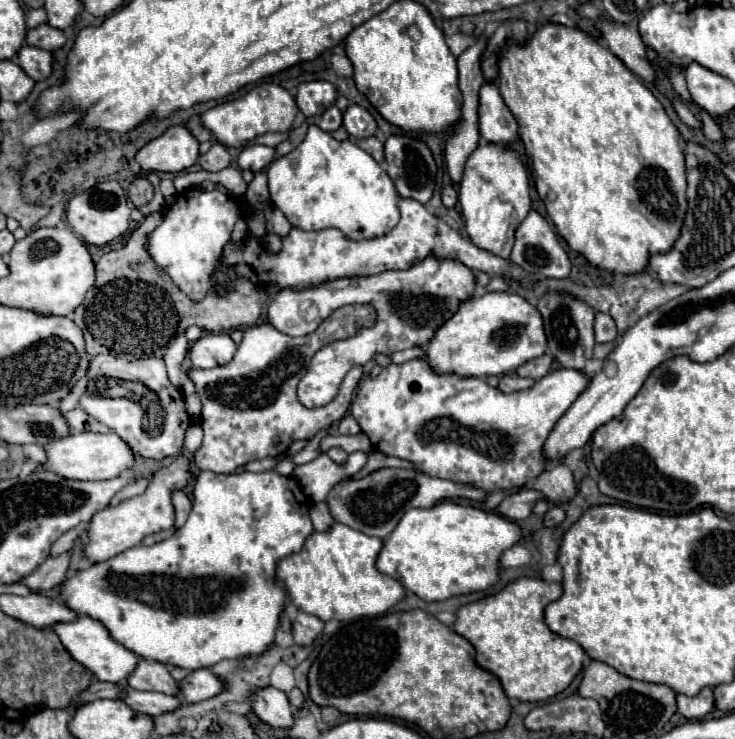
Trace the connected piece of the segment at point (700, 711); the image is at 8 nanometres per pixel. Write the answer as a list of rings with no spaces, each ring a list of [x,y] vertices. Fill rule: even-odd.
[[[704,688],[698,696],[678,694],[676,700],[678,700],[678,712],[688,720],[704,718],[708,712],[714,710],[714,692],[712,692],[712,688]]]

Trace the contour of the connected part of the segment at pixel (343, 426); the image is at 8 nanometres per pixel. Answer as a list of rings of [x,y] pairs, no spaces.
[[[348,414],[348,416],[344,416],[344,418],[340,420],[338,430],[340,430],[340,434],[358,434],[358,432],[360,432],[360,426],[358,426],[358,422]]]

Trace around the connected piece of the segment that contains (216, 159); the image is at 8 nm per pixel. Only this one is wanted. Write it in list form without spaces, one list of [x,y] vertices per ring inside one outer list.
[[[214,142],[212,148],[210,148],[204,156],[198,158],[198,164],[200,164],[204,170],[208,170],[208,172],[224,170],[224,168],[230,166],[230,162],[232,162],[232,156],[230,156],[228,148],[222,146],[220,142]]]

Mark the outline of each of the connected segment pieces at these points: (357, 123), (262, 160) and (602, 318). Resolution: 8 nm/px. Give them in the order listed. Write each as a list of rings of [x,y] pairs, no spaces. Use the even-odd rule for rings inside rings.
[[[352,104],[344,112],[344,128],[350,136],[356,138],[368,138],[376,132],[376,122],[368,110],[364,110],[358,104]]]
[[[254,144],[254,146],[248,146],[248,148],[244,148],[244,150],[240,152],[240,156],[238,156],[238,166],[240,166],[240,170],[260,172],[260,170],[264,170],[272,160],[274,160],[274,148]]]
[[[602,312],[596,314],[596,320],[594,320],[594,336],[596,336],[596,342],[612,342],[618,336],[616,324],[614,324],[612,316],[602,314]]]

